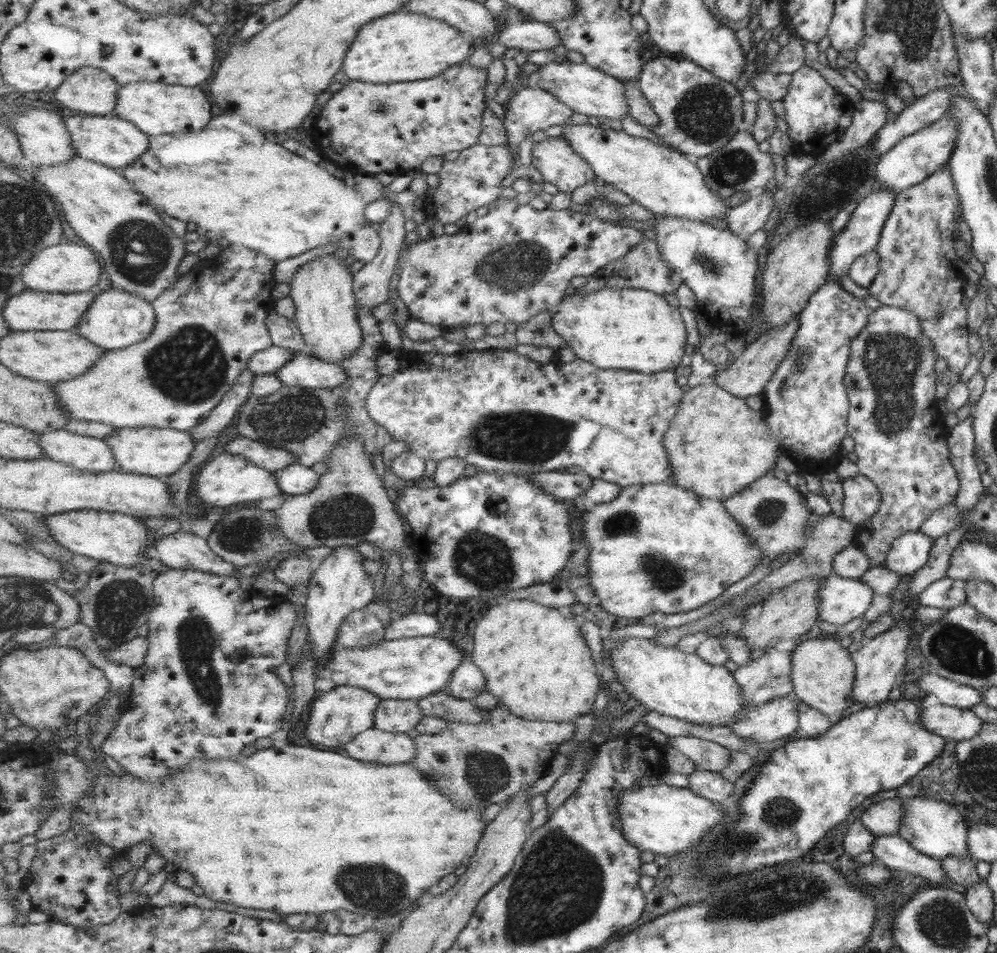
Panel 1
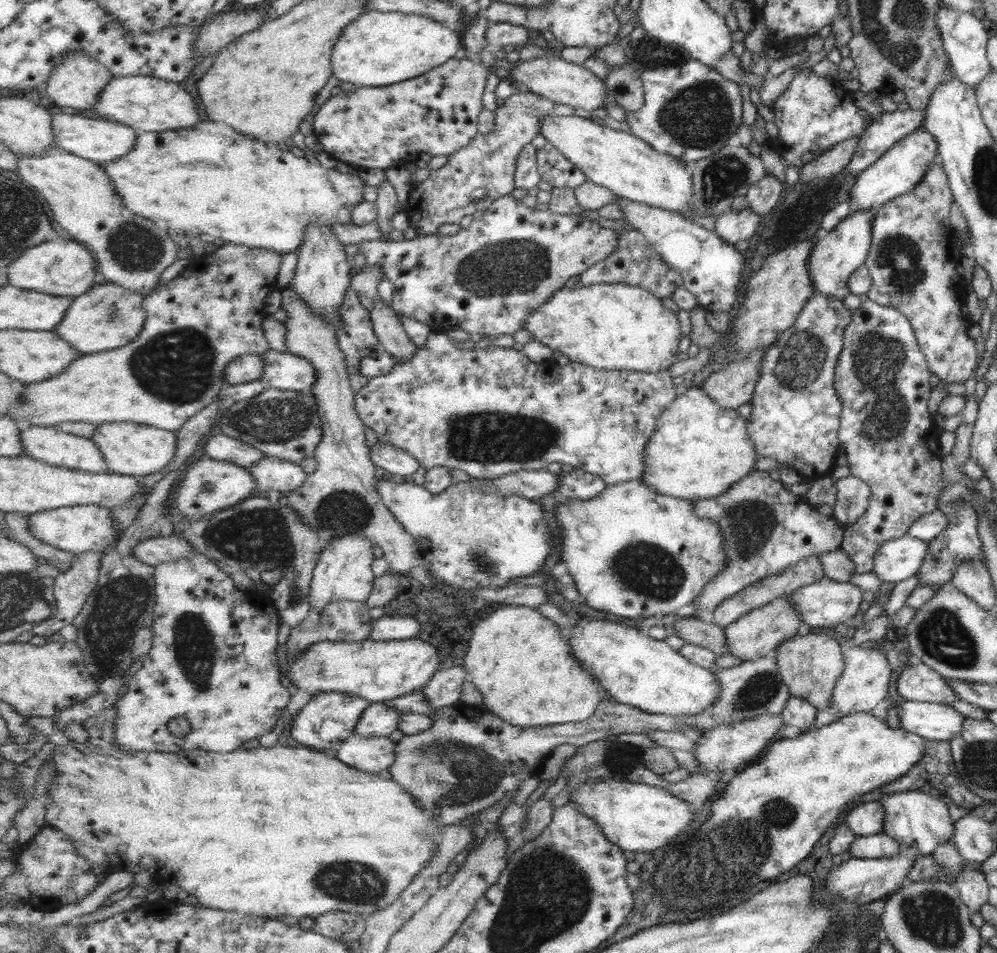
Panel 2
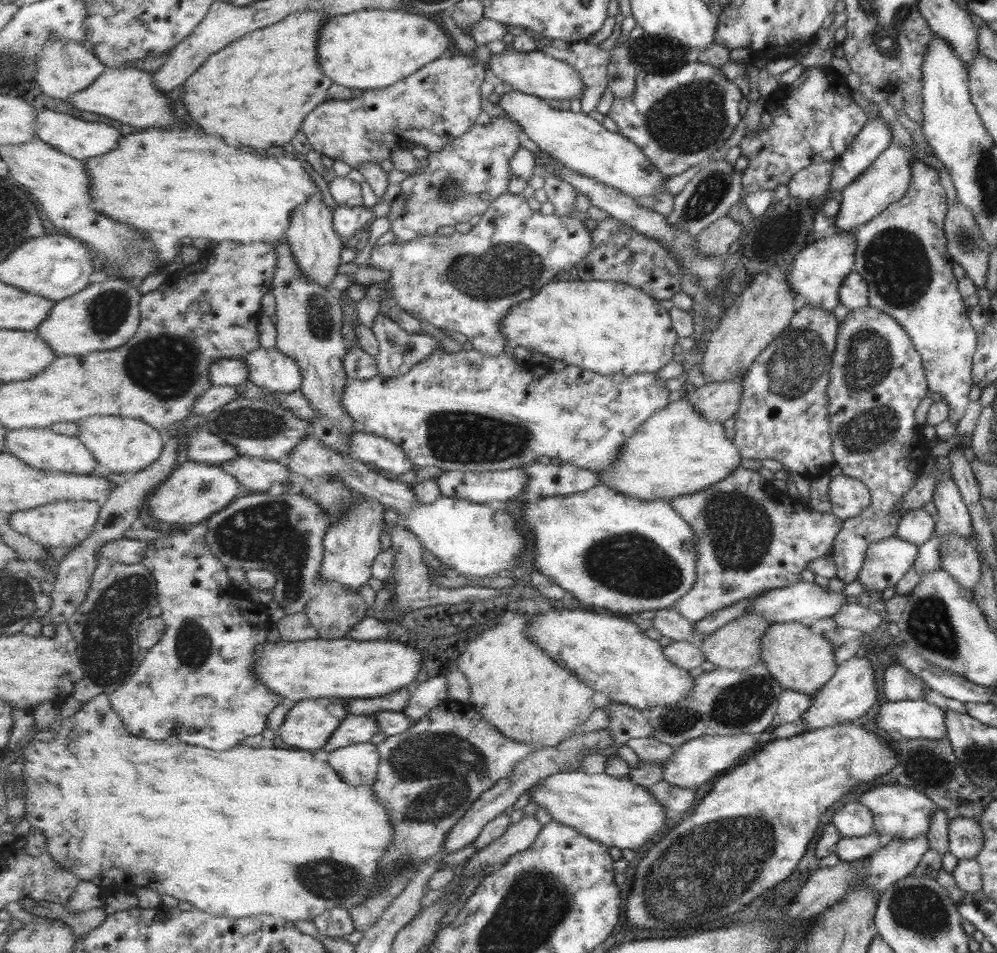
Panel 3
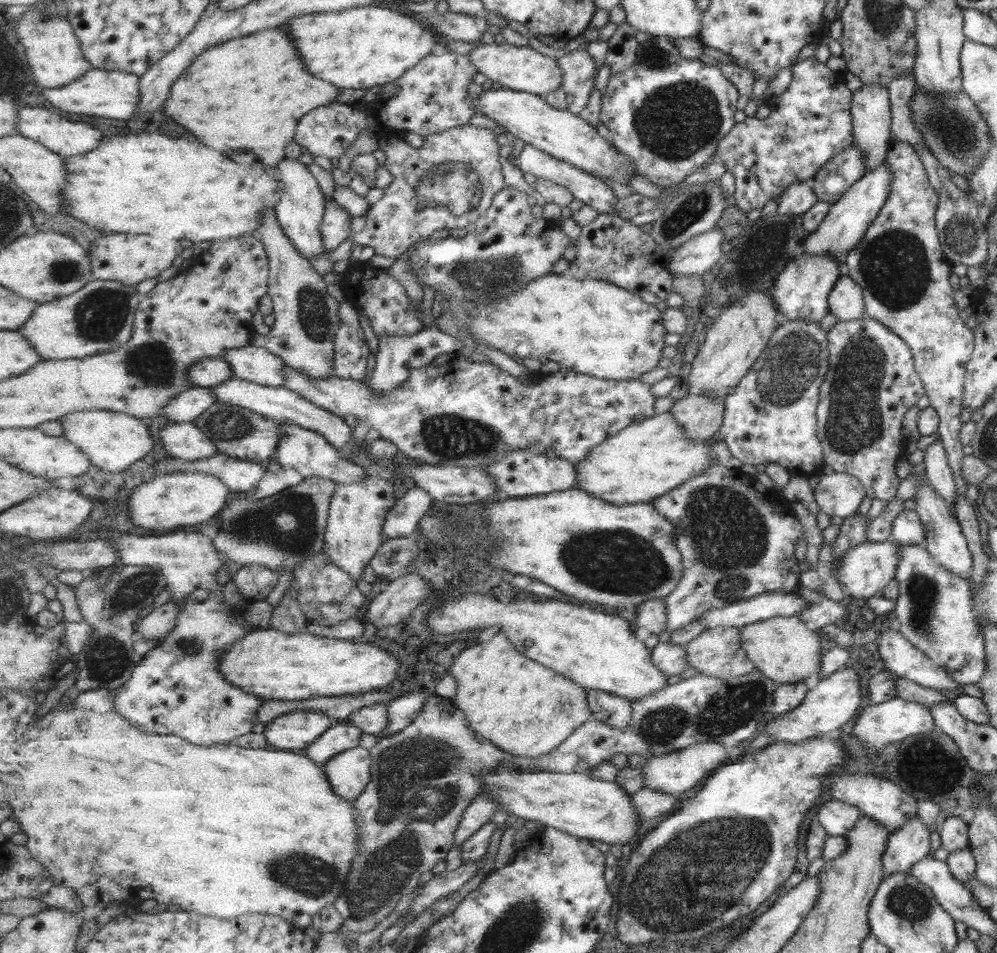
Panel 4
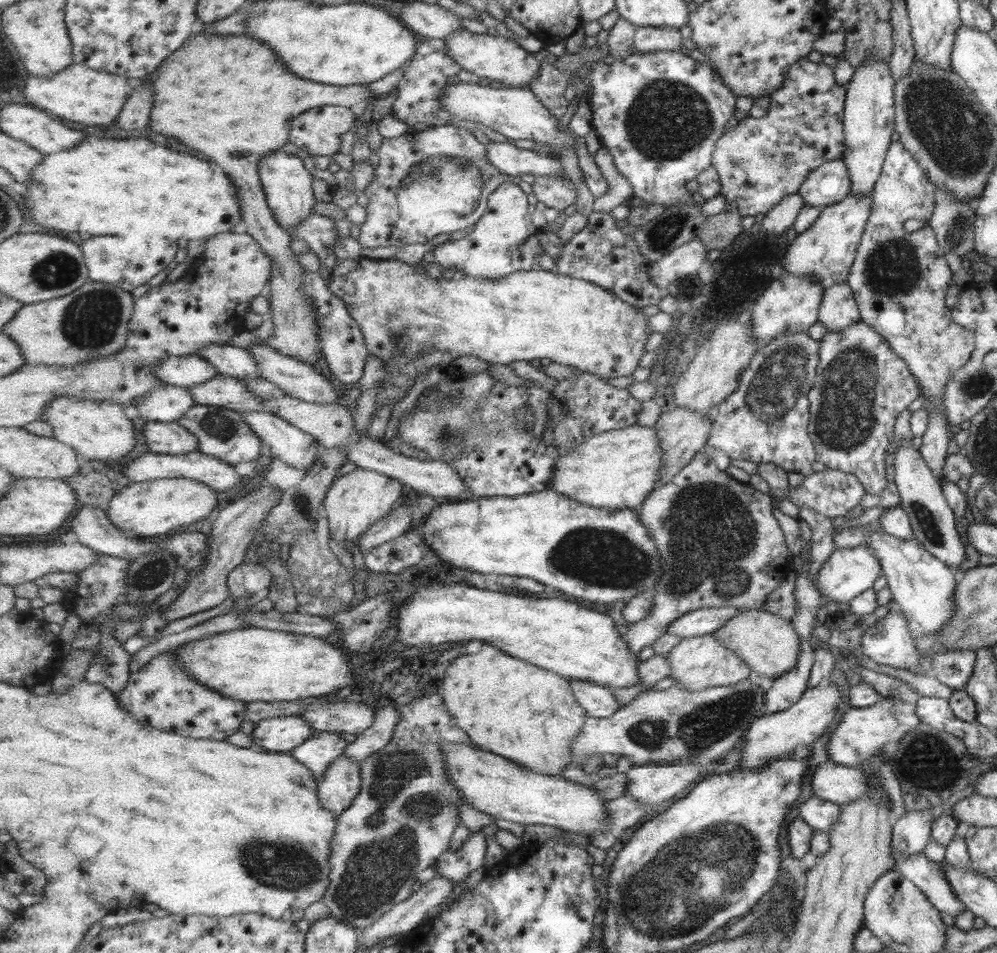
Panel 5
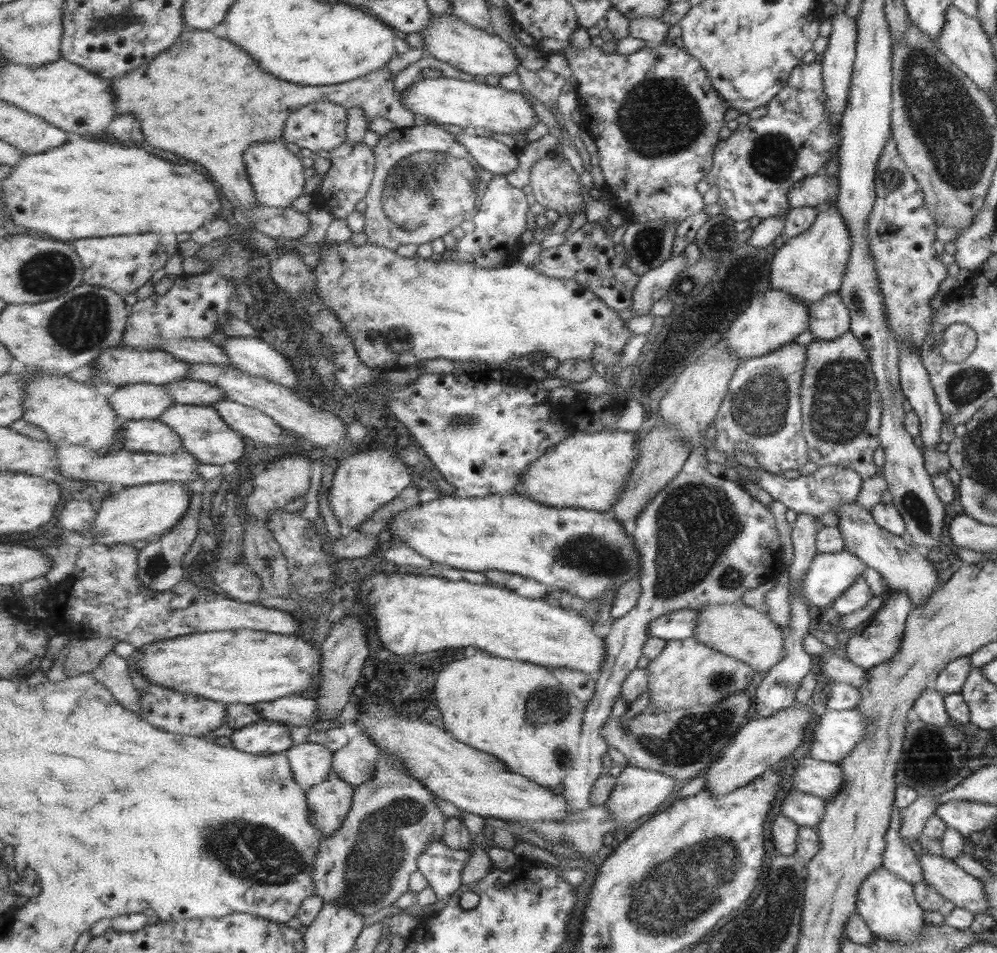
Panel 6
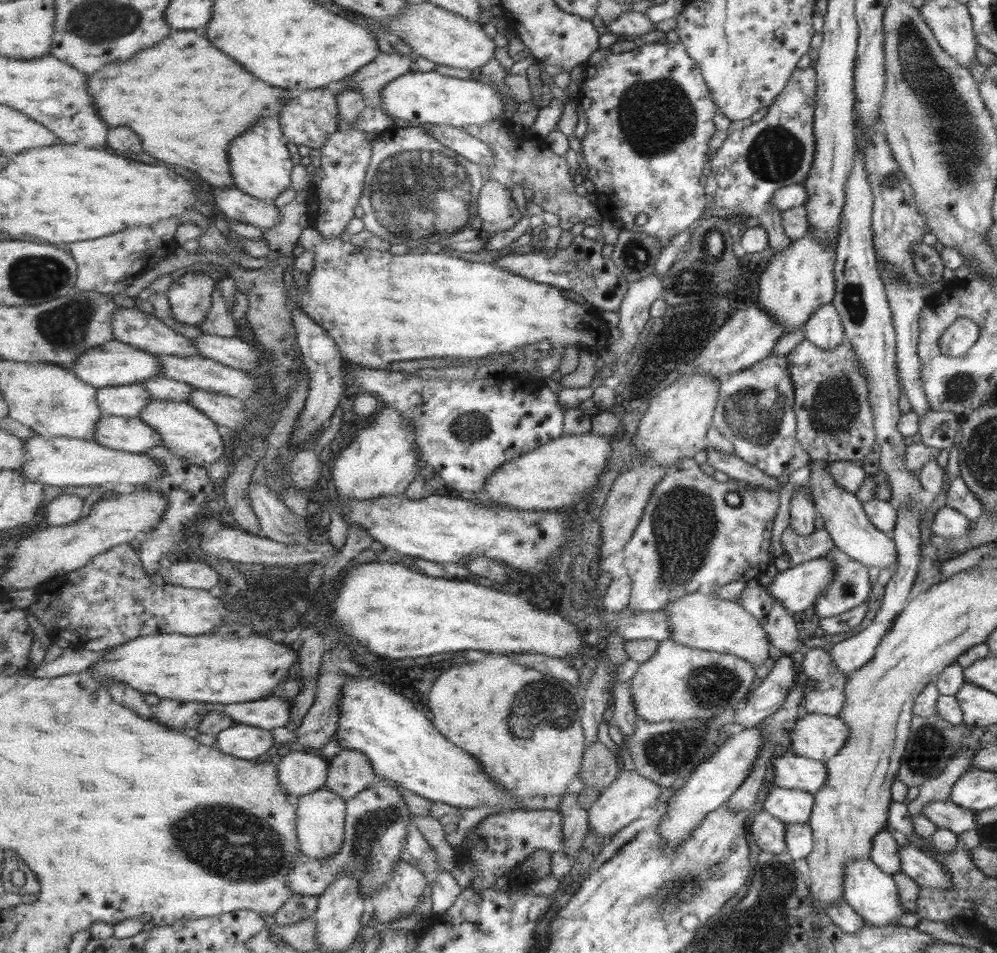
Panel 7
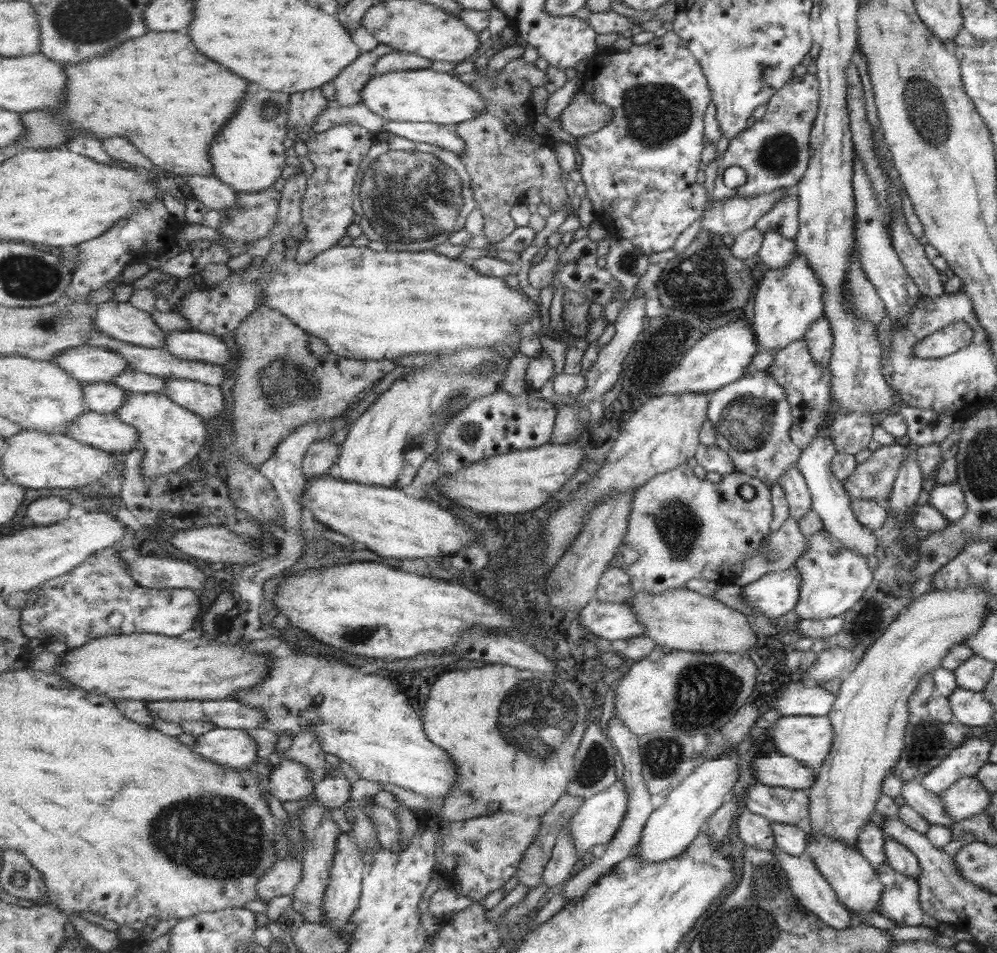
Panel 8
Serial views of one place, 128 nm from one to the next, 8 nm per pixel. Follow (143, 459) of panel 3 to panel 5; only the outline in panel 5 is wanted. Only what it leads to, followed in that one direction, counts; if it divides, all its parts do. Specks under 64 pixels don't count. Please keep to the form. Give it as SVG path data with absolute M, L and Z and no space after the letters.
M61 397L53 399L48 404L44 415L40 419L48 422L54 428L54 437L69 445L87 460L109 462L119 460L131 450L135 450L137 434L135 424L123 412L123 405L111 401L98 401L91 399L74 399Z

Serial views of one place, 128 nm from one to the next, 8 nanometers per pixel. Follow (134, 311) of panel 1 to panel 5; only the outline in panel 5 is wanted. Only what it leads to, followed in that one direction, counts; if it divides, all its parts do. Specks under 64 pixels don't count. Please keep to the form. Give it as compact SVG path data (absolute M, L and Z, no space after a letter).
M89 281L67 296L25 305L2 331L24 349L27 363L73 367L123 350L135 304L131 292L116 285Z

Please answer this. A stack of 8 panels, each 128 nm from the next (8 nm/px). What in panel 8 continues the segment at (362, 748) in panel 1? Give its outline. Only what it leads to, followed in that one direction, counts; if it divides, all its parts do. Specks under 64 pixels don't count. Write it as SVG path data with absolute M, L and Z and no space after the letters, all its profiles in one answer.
M316 797L315 802L316 805L311 803L307 807L305 806L304 810L299 813L304 824L302 829L306 834L308 845L306 846L304 860L302 862L304 864L304 875L292 894L292 908L304 916L305 922L316 922L317 924L328 926L324 900L332 876L331 872L338 851L340 834L342 832L339 829L339 825L331 819L331 814L336 810L324 804L320 804L320 802L316 800Z

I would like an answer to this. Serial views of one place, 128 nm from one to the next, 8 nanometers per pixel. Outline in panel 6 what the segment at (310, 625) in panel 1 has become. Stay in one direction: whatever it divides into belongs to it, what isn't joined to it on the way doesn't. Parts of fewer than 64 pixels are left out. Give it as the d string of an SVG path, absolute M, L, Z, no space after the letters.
M381 444L344 458L333 478L327 500L340 527L348 532L368 523L384 504L391 503L416 483L412 469L401 462L397 451L393 452Z

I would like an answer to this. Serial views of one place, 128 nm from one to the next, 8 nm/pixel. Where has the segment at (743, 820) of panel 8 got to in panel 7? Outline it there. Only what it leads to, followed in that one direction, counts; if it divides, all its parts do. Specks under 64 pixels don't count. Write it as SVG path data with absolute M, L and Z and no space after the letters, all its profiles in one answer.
M761 811L749 821L749 836L761 851L777 854L785 850L783 840L785 832L784 822L773 818L772 814Z

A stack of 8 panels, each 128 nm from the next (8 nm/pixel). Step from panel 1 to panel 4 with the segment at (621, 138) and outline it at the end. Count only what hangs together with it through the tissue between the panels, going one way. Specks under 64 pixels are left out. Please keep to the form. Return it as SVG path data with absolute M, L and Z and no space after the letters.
M505 88L489 89L480 97L473 99L472 106L476 108L477 112L498 122L511 136L592 175L606 176L621 183L625 183L631 176L639 175L636 172L634 160L621 153L621 150L617 149L613 142L599 136L596 127L591 126L583 118L579 118L574 112L555 108L542 95Z

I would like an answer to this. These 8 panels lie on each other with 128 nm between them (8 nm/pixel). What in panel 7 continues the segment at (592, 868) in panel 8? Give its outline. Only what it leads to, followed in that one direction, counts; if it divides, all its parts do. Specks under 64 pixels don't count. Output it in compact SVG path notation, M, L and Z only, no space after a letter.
M630 680L615 686L614 706L612 722L618 726L623 736L631 736L636 731L640 716L636 711Z

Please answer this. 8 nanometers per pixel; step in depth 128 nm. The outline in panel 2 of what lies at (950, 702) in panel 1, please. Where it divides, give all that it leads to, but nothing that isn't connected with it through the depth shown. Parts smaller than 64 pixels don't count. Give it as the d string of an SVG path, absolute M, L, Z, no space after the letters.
M923 663L906 665L897 677L895 692L906 701L947 705L958 699L948 687L945 678Z

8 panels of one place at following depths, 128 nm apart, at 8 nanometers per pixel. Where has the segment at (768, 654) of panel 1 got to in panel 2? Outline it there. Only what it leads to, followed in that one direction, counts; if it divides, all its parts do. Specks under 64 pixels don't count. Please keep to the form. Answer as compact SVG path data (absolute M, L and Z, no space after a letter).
M773 655L758 657L751 661L741 661L729 668L713 670L720 683L720 696L708 710L692 715L677 715L680 724L696 726L696 728L712 729L719 724L729 724L753 718L758 714L780 714L790 693L779 680L778 670Z

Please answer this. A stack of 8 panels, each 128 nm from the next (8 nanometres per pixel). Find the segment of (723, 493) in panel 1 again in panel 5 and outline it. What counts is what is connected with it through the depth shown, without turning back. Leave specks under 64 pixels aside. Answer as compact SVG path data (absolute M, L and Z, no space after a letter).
M635 424L592 436L574 451L558 456L551 489L594 508L639 508L661 485L660 470L666 461L661 443L656 425Z

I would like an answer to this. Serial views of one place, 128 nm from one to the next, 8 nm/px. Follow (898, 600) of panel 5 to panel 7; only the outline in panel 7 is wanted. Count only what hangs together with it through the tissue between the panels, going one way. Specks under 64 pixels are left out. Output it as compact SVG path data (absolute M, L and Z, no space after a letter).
M809 460L808 465L810 474L806 486L811 489L814 508L821 515L823 529L831 537L835 548L849 556L849 559L855 560L867 568L873 566L878 569L894 569L897 566L897 553L895 553L892 537L875 529L869 523L861 509L861 502L855 498L854 494L837 488L837 484L831 480L831 475L828 473L828 463Z

